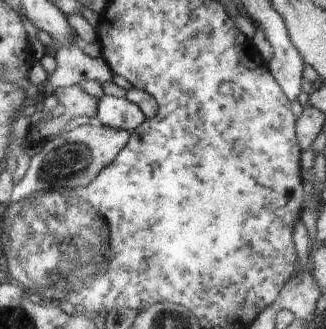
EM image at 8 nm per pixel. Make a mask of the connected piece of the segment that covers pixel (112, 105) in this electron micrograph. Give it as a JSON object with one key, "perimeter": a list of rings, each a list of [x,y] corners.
{"perimeter":[[[103,95],[98,100],[96,116],[99,124],[103,126],[129,132],[133,132],[133,129],[146,119],[136,104],[129,102],[126,97],[118,98],[112,95]]]}

